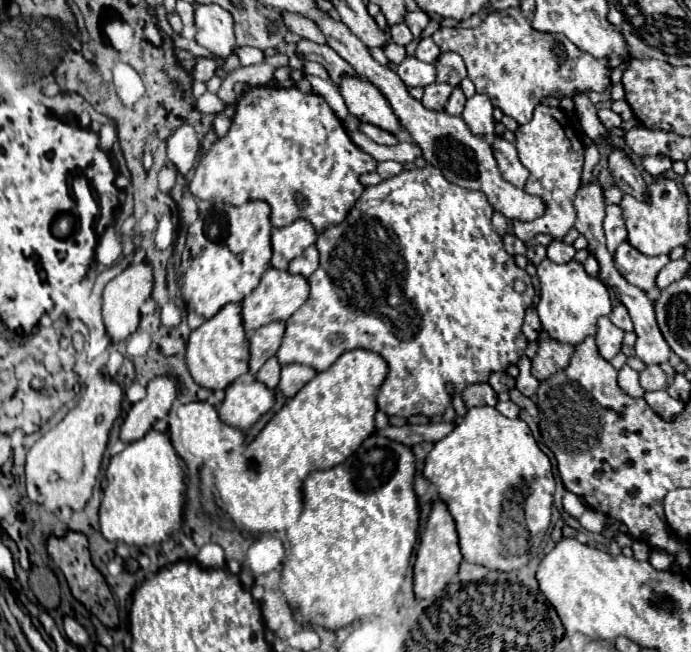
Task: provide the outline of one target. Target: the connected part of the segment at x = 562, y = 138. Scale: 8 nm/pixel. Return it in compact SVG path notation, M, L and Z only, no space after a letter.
M538 105L534 109L534 117L530 123L520 125L516 129L516 149L522 165L530 171L530 177L524 185L524 191L530 195L542 197L546 209L544 215L530 223L514 223L514 235L522 241L534 239L538 233L548 233L554 239L562 239L576 221L574 197L580 189L582 165L584 165L584 145L570 125L562 125L562 111L546 105Z

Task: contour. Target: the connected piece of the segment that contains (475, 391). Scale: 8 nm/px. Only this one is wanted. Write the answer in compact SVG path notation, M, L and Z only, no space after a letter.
M480 383L480 385L470 385L468 389L464 389L462 399L468 407L478 407L478 405L490 405L494 407L498 397L496 391L488 385L488 383Z

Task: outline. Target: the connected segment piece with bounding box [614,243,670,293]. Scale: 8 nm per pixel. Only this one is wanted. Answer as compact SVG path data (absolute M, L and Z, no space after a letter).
M622 243L616 251L614 251L614 261L616 267L620 271L620 275L640 287L642 291L650 291L654 287L656 275L658 271L670 261L668 255L660 255L660 257L646 257L640 251L636 251L630 243Z

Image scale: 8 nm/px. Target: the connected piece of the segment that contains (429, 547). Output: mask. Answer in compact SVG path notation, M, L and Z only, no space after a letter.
M434 501L426 529L420 537L420 547L416 551L416 563L414 563L414 595L416 595L416 599L432 599L440 591L444 591L444 587L458 573L460 561L462 561L462 553L460 553L460 545L458 545L456 523L454 523L452 515L448 513L446 505L442 501Z

